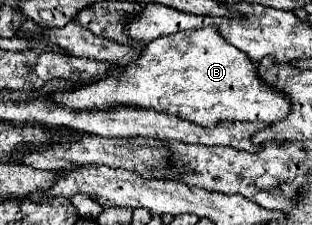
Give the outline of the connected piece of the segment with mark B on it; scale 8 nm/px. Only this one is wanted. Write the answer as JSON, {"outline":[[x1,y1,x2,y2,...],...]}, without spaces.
{"outline":[[199,28,179,34,169,34,155,38,145,46,137,62,133,66,123,66,119,78,103,78,97,84,89,84,85,88,53,92,49,102,57,106,65,106,69,110,109,110,113,106,141,106,145,110,161,110,167,114,175,114,179,118,189,118,189,122,197,122,199,126,217,126,221,122,265,122,273,124,281,120,289,112,289,100,281,96,281,92,265,86,255,72,255,64,235,46,223,42,223,38,213,28]]}

